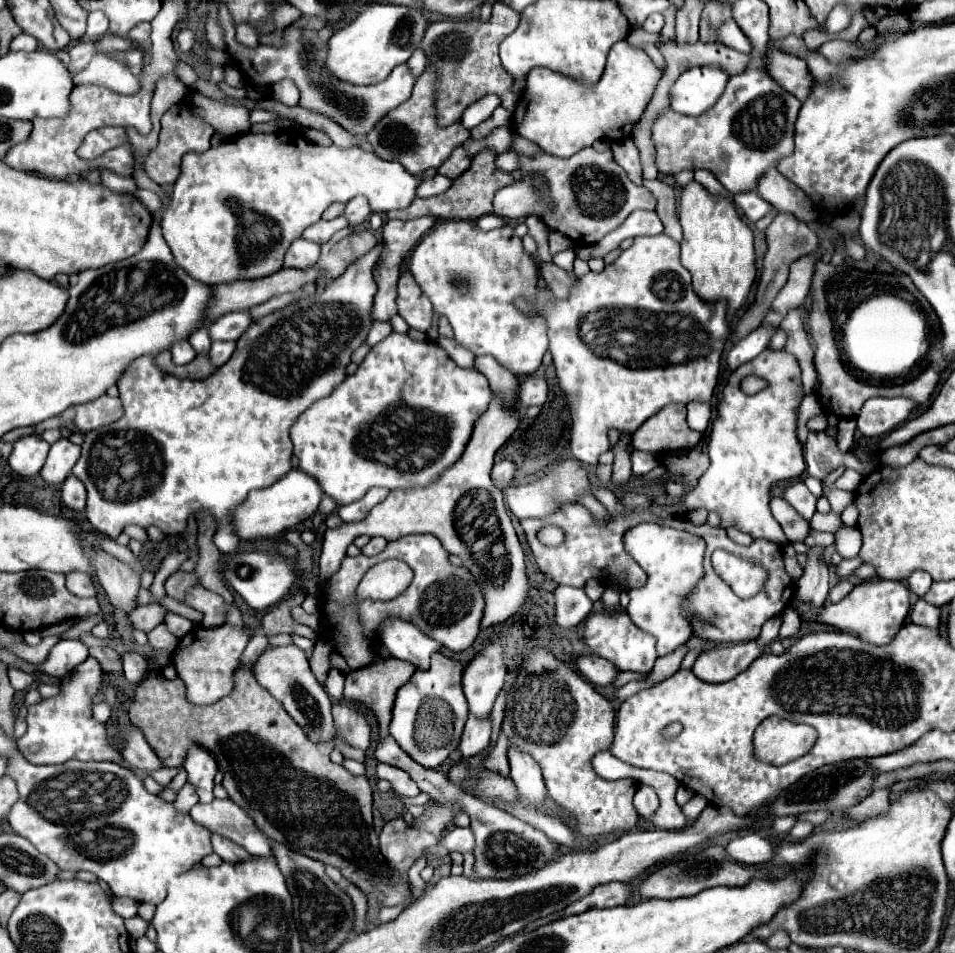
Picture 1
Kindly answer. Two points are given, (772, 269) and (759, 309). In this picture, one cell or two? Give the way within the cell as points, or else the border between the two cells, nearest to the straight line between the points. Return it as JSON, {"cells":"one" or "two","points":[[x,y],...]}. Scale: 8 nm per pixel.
{"cells":"one","points":[[761,295]]}

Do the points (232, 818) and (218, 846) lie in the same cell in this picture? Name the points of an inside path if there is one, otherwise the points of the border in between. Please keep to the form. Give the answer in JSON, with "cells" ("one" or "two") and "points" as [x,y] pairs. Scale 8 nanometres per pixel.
{"cells":"two","points":[[212,834],[222,835],[225,839],[229,839],[229,841],[233,841],[233,843],[236,843],[237,845],[244,847],[253,857]]}

